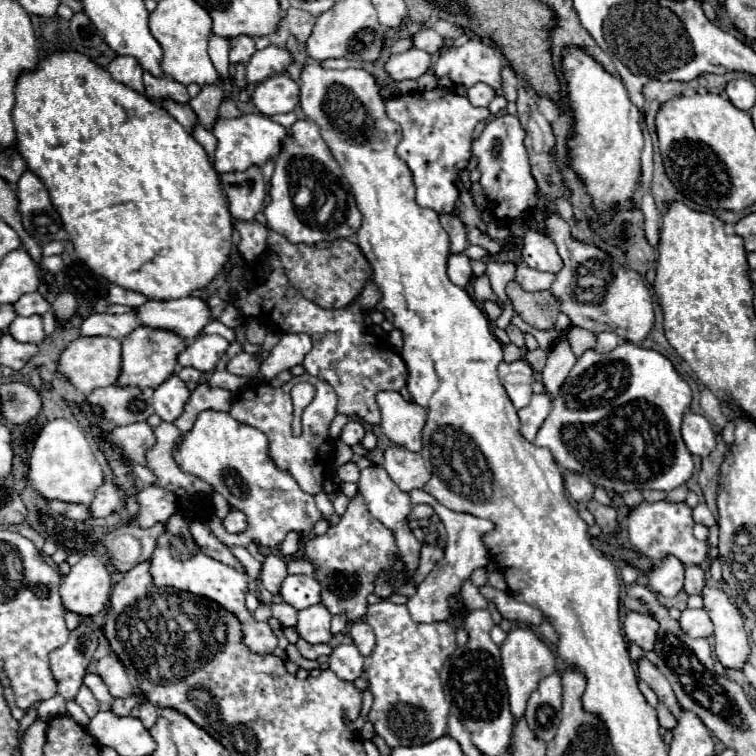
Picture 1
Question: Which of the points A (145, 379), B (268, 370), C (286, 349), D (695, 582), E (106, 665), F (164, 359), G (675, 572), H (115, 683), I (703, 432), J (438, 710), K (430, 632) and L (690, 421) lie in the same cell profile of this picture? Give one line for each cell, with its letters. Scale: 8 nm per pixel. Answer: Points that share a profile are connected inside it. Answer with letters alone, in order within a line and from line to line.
A F
B C
D
E H
G
I L
J K

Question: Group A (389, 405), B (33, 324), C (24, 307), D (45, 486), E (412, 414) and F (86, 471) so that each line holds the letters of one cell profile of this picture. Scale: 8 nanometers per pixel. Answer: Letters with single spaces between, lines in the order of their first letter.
A E
B
C
D F

